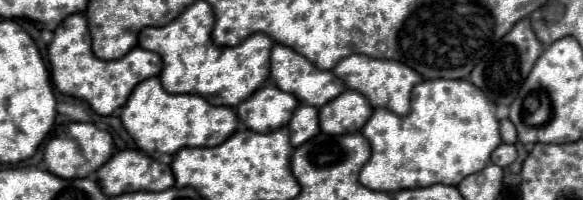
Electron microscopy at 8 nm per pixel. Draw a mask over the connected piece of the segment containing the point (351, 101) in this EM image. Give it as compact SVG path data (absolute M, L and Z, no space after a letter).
M345 90L335 100L319 108L319 126L325 134L353 134L363 128L373 108L367 98L355 90Z

